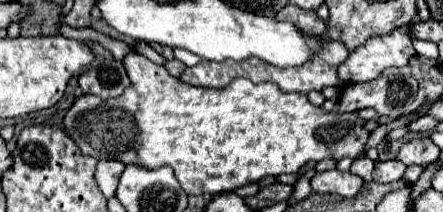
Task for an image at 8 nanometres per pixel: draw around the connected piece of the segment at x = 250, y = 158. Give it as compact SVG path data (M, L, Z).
M137 51L127 53L125 59L123 59L123 65L125 65L125 69L129 73L129 79L131 79L131 85L125 89L125 93L121 97L107 99L107 101L99 101L95 95L79 97L65 115L65 131L71 135L71 139L79 145L79 149L85 155L93 155L97 159L115 159L115 161L121 161L125 165L135 163L135 165L141 165L141 167L147 167L147 169L157 169L157 167L169 165L175 171L175 177L177 177L177 181L181 183L181 187L185 189L187 195L215 195L215 193L223 193L223 191L235 191L239 187L249 185L249 181L257 183L263 177L279 177L279 175L287 175L287 173L297 173L309 161L313 161L313 163L323 161L323 159L339 161L343 157L357 159L359 155L363 155L367 139L371 135L371 131L365 129L365 121L359 117L359 113L329 113L323 107L315 107L313 103L309 103L307 95L283 93L275 87L275 83L251 83L249 79L235 79L223 89L195 87L195 85L187 85L181 79L169 75L169 71L163 65L155 65L153 61L149 61L145 55L141 55Z

